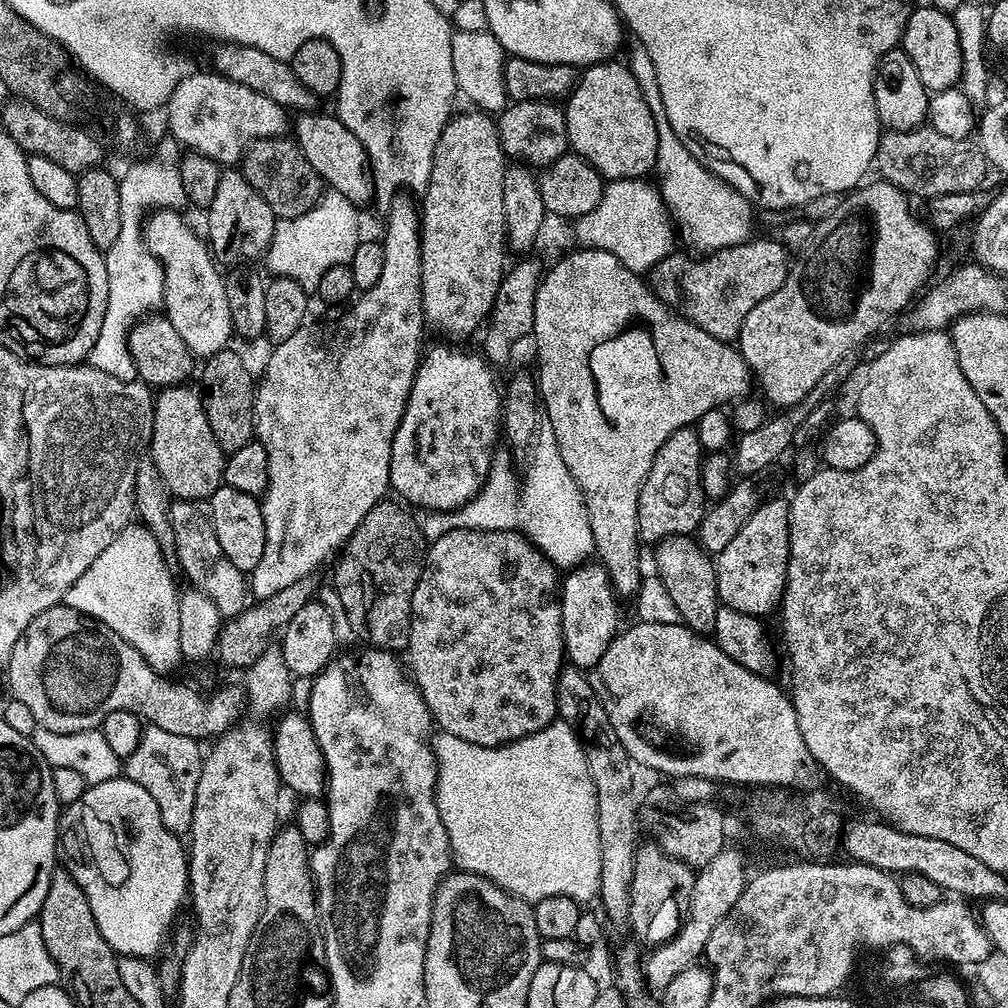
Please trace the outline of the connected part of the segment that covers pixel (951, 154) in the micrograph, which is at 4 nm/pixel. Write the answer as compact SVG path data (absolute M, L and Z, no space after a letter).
M931 126L911 128L910 131L887 129L879 140L874 166L883 180L898 186L909 195L931 198L942 194L968 193L977 191L988 171L988 163L977 141L970 138L956 139L940 134Z

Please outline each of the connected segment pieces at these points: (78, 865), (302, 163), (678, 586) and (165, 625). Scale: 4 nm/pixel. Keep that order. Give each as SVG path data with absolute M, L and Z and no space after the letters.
M123 774L115 780L89 784L88 789L78 798L78 802L67 805L63 809L60 823L58 825L58 860L59 863L72 875L74 882L82 886L82 894L86 894L86 902L90 902L90 910L94 918L100 924L102 938L112 948L112 951L120 956L143 956L145 958L156 958L156 955L164 948L164 943L168 940L168 935L172 932L172 923L176 920L176 915L180 912L180 907L185 907L190 896L188 886L188 861L189 853L186 851L186 844L179 835L172 833L163 825L162 816L159 814L158 803L151 798L149 791L143 786L138 786L137 782L130 781Z
M287 135L262 138L248 145L238 168L243 172L246 182L250 182L250 186L254 186L254 190L262 194L262 202L266 202L273 214L282 220L306 214L306 210L320 201L326 188L314 166L306 162L306 154L302 154L295 139Z
M688 534L661 540L655 545L654 551L656 551L655 575L660 578L664 592L678 608L679 623L685 624L692 632L711 634L714 630L714 614L718 614L722 606L716 589L716 566L713 557Z
M129 522L114 542L90 562L86 574L66 590L63 603L83 616L100 621L130 642L156 672L172 674L182 664L178 642L178 587L172 576L173 569L166 566L154 534L139 522Z

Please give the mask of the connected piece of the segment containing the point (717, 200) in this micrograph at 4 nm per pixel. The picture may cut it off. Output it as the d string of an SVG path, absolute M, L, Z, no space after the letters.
M633 43L631 47L632 53L626 57L626 63L634 74L634 82L638 82L638 90L642 90L642 98L646 102L646 106L650 106L650 114L654 114L654 122L658 130L658 154L656 155L654 176L657 176L655 179L658 181L660 196L664 200L664 205L668 207L679 239L681 236L690 247L697 248L697 253L700 254L716 252L719 248L729 248L735 244L743 244L753 235L753 201L738 194L724 180L719 180L713 172L706 170L706 166L702 166L702 162L698 162L698 158L694 158L694 154L690 154L690 150L686 150L686 146L682 146L678 134L674 134L674 130L666 118L666 110L662 106L662 90L658 90L658 74L654 70L654 62L650 62L650 54L646 54L646 50L640 44Z

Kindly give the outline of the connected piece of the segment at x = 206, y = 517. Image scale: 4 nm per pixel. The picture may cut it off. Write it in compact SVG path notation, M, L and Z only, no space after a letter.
M176 500L168 509L169 520L174 528L174 542L176 543L176 553L180 559L179 571L185 572L189 576L191 583L195 587L199 588L200 591L204 592L214 602L214 606L218 606L221 617L231 618L238 615L239 612L243 612L245 608L249 607L250 604L250 584L246 579L245 573L238 570L238 566L234 566L234 562L230 562L230 558L226 558L226 554L222 554L222 546L218 546L218 538L214 534L214 526L212 525L212 512L208 509L207 503L203 500Z

